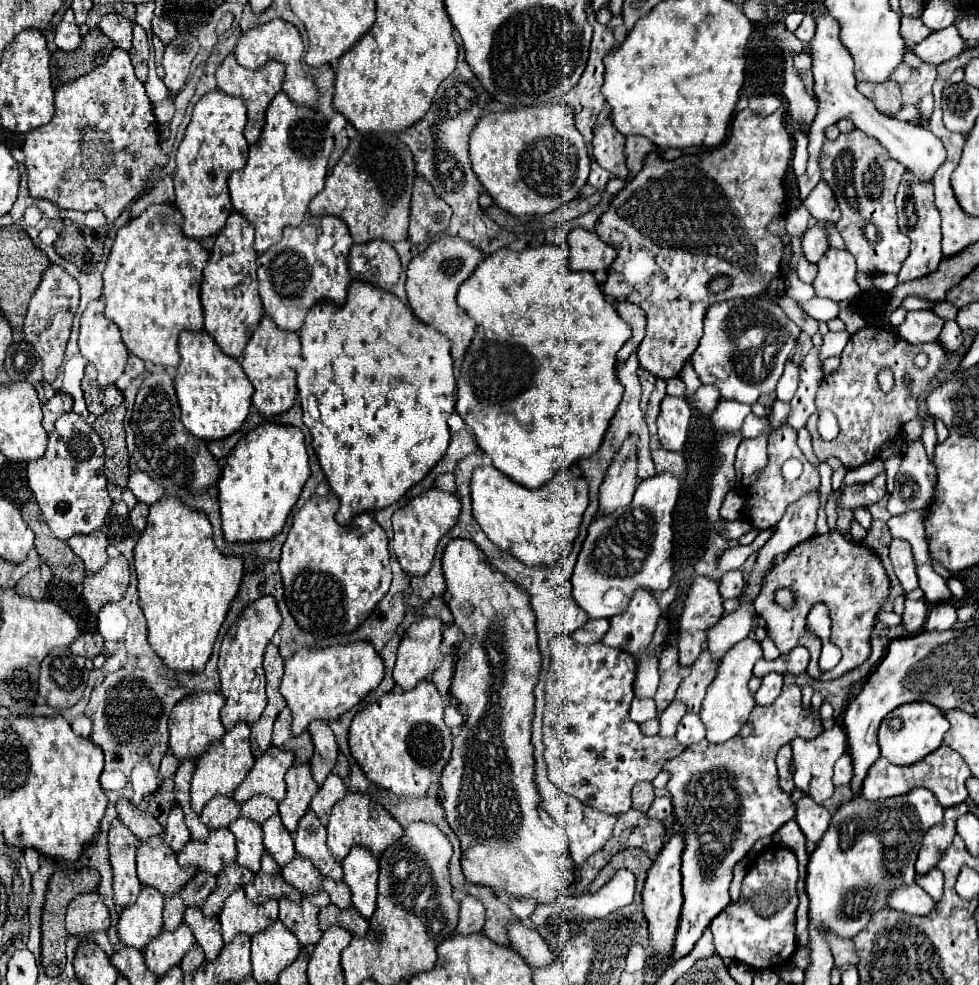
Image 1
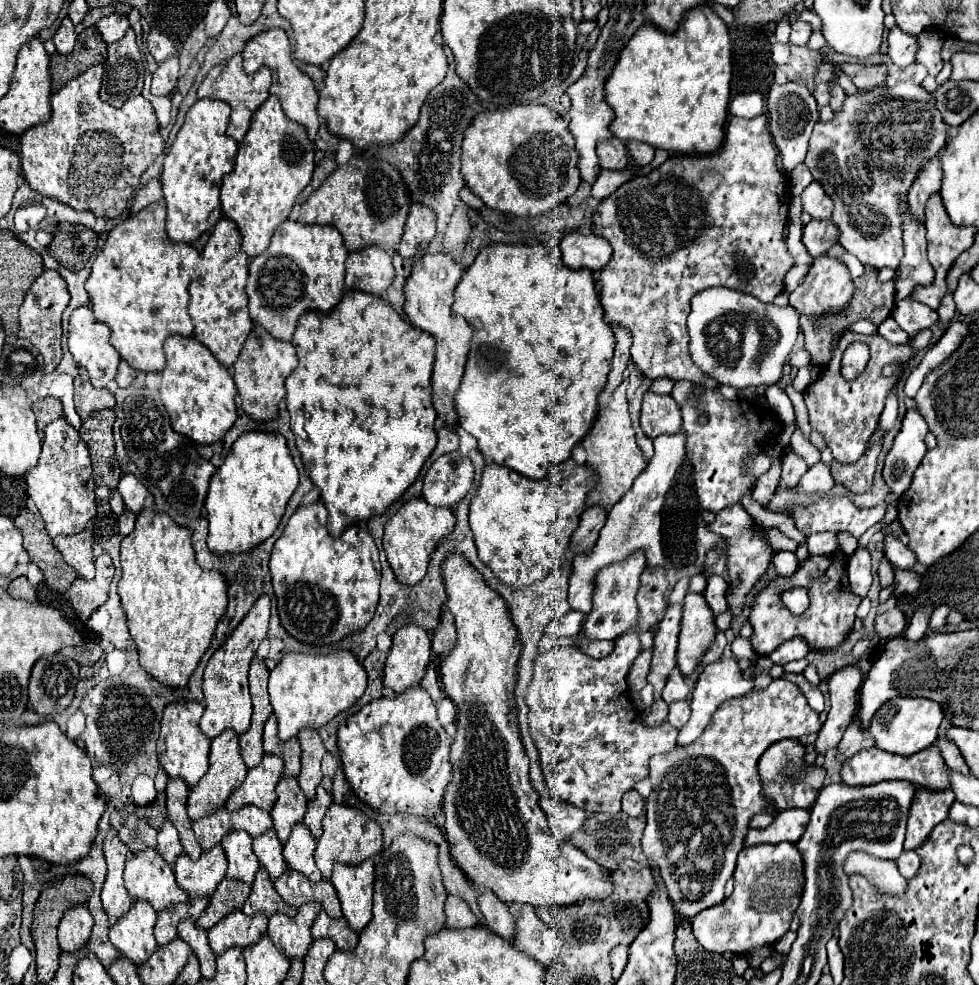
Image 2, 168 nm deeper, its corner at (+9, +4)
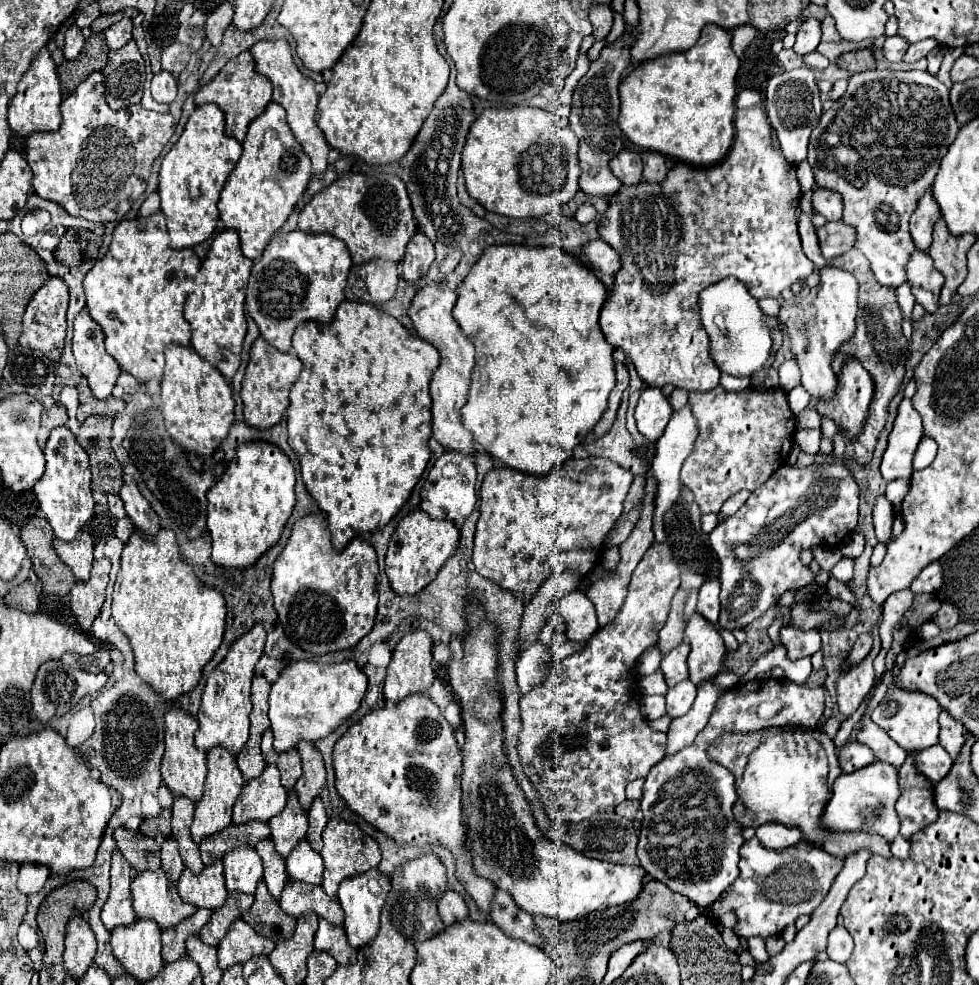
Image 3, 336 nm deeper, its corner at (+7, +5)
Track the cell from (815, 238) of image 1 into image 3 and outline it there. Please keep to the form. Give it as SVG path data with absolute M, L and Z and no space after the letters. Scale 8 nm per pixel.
M826 222L822 228L818 228L818 240L822 256L830 262L854 246L856 230L844 222Z

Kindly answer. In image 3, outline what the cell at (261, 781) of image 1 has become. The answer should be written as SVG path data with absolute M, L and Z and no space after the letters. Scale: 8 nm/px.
M266 766L264 772L246 782L240 798L234 804L232 824L240 826L252 820L266 822L284 810L288 790L280 784L280 772L276 766Z

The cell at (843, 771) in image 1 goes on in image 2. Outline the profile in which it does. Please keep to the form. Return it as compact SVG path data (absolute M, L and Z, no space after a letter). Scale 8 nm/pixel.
M856 719L848 725L842 741L838 743L838 755L836 755L836 761L842 765L846 759L850 759L854 753L858 753L860 749L868 749L872 747L872 737L864 731L860 731Z

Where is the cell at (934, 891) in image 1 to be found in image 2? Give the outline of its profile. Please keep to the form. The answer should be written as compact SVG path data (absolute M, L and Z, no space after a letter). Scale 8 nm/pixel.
M902 851L900 859L896 859L896 865L898 865L902 877L908 879L908 881L914 879L920 871L920 859L918 859L916 851Z

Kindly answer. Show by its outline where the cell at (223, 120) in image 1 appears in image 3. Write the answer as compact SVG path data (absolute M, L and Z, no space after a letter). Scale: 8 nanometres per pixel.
M214 104L198 106L172 150L164 156L160 166L158 194L162 198L162 214L166 218L170 248L192 248L208 240L218 224L218 198L222 186L234 166L238 164L242 146L224 134L224 114Z

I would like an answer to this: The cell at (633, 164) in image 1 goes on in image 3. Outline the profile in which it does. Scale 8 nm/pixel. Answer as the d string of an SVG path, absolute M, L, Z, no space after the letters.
M642 152L644 162L644 182L662 182L668 174L666 158L654 152Z

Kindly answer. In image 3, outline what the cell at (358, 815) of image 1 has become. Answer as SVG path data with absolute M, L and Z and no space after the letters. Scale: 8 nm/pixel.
M332 818L322 832L322 842L324 842L324 848L322 848L324 882L322 882L322 888L330 898L336 898L336 892L338 892L338 886L342 880L352 878L352 876L360 876L360 874L368 872L370 868L376 868L380 862L378 844L370 836L364 836L356 824L348 824L338 818Z

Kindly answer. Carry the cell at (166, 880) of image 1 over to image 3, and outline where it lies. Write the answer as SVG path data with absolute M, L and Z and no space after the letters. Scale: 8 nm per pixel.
M162 868L138 874L132 882L132 896L136 916L154 920L162 930L174 928L198 910L196 906L182 902Z

